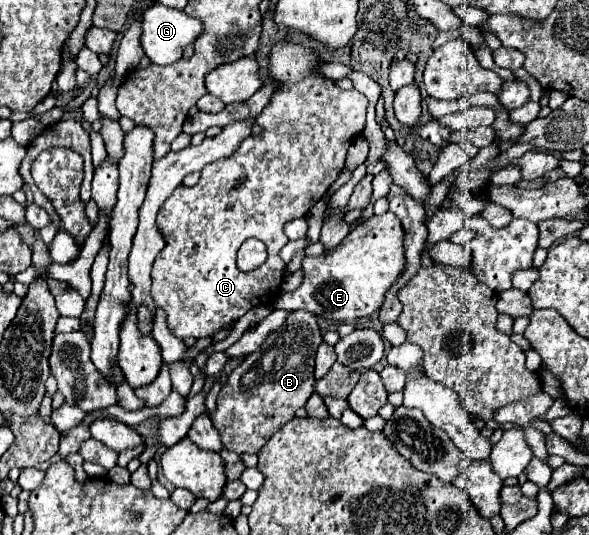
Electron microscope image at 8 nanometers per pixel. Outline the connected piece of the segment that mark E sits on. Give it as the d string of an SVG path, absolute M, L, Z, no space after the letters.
M394 212L372 216L362 226L350 230L350 234L334 248L316 258L302 260L302 284L294 292L278 294L276 308L282 310L310 310L316 316L352 322L356 318L370 316L380 310L386 290L402 274L406 258L402 248L404 230Z

